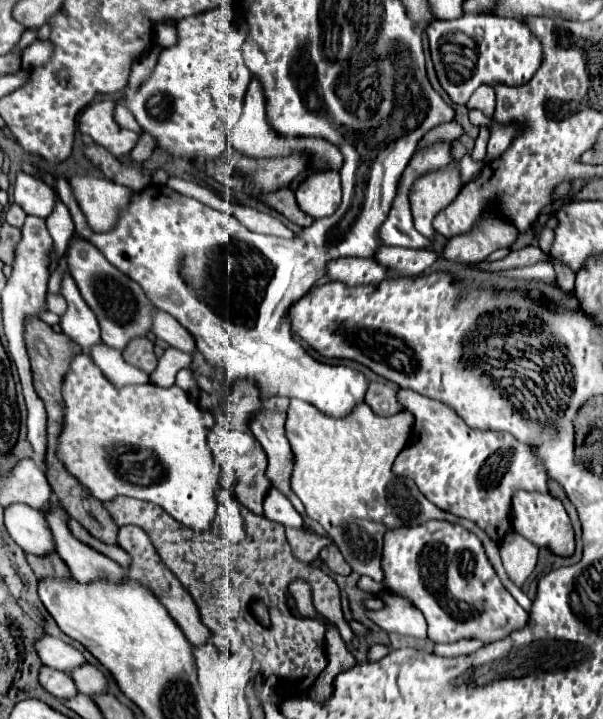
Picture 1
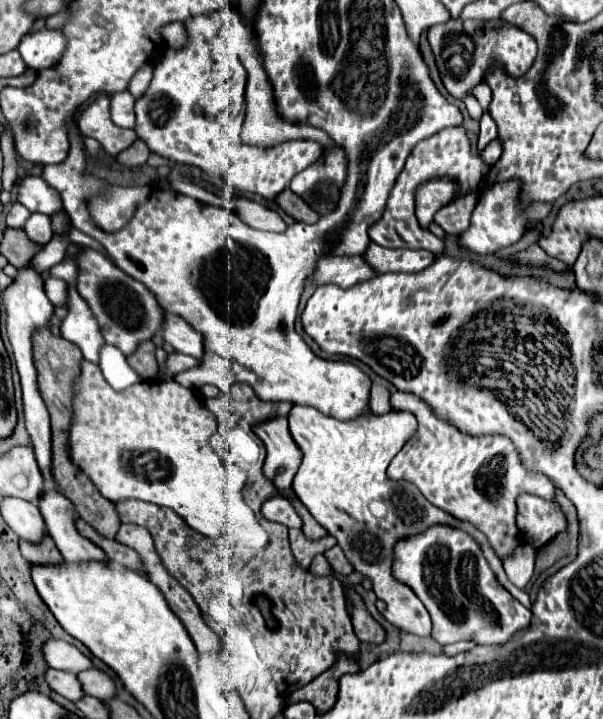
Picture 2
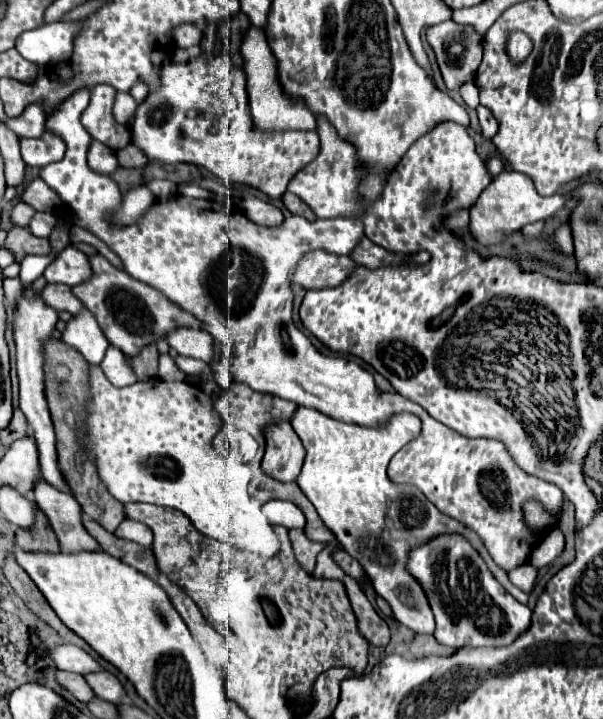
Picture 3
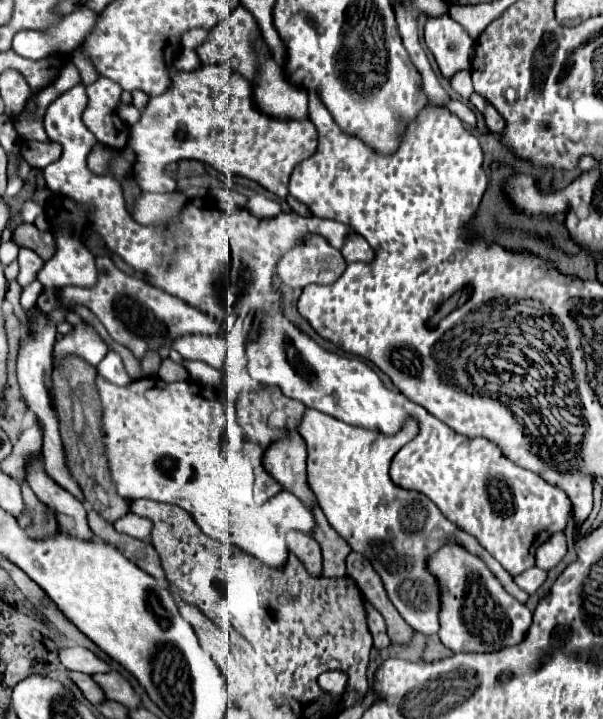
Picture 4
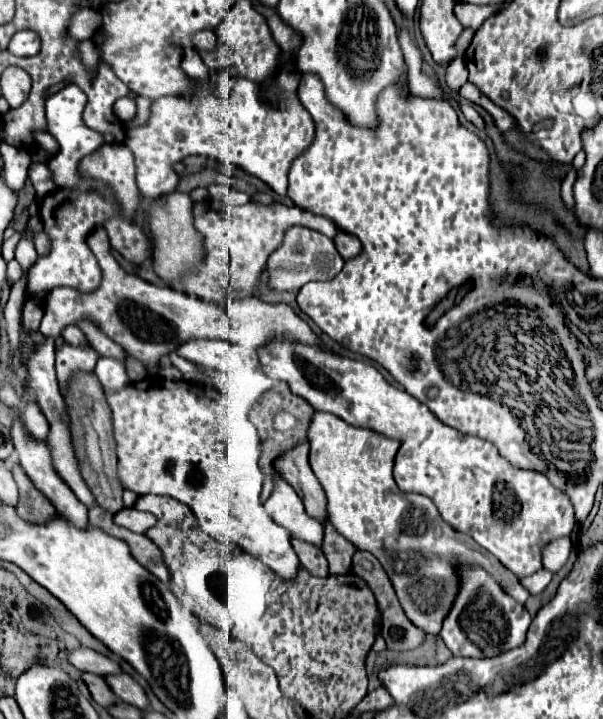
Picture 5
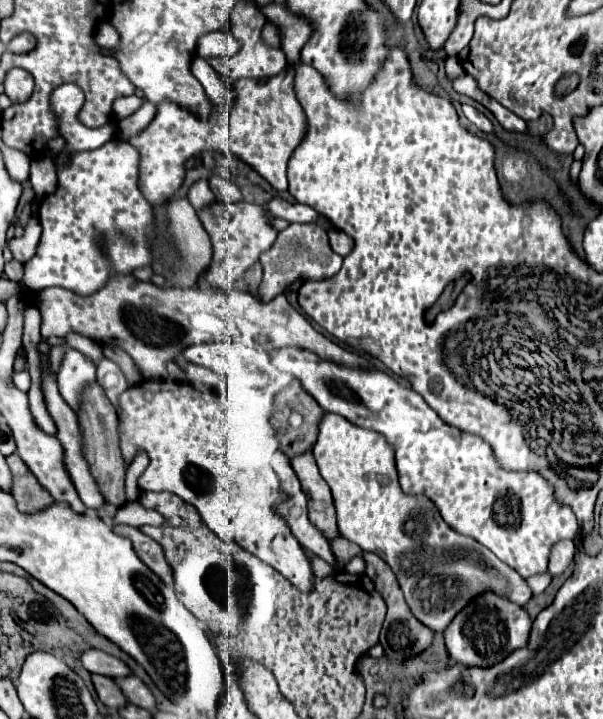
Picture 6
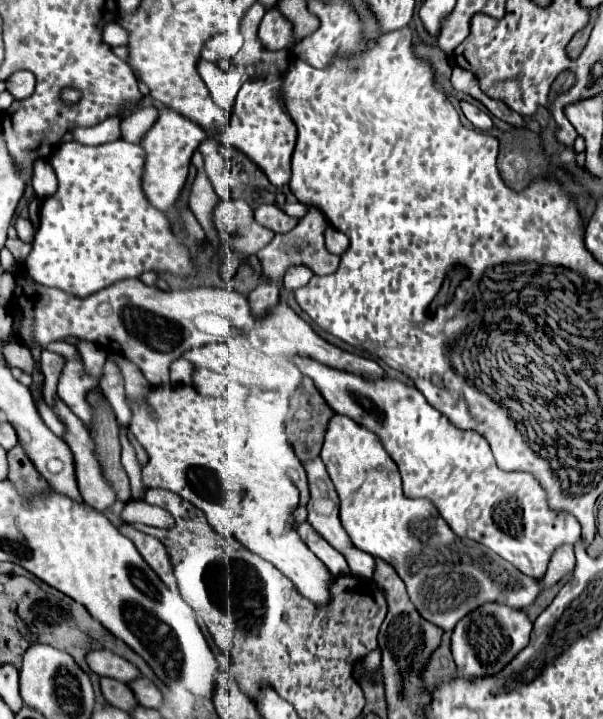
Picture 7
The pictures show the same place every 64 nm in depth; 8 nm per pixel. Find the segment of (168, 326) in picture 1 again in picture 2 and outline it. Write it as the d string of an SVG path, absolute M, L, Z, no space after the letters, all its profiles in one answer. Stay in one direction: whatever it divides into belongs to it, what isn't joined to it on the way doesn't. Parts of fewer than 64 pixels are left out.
M164 314L160 336L164 338L164 342L174 346L176 352L182 352L182 354L194 356L196 360L202 360L204 340L182 318L178 318L174 314Z

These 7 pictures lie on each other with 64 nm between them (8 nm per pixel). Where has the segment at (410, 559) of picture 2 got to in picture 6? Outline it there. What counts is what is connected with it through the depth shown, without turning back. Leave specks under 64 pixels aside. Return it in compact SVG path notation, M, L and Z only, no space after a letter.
M482 592L454 616L448 630L444 630L444 640L454 662L466 666L492 666L528 642L530 626L532 620L522 606L512 604L494 592Z

